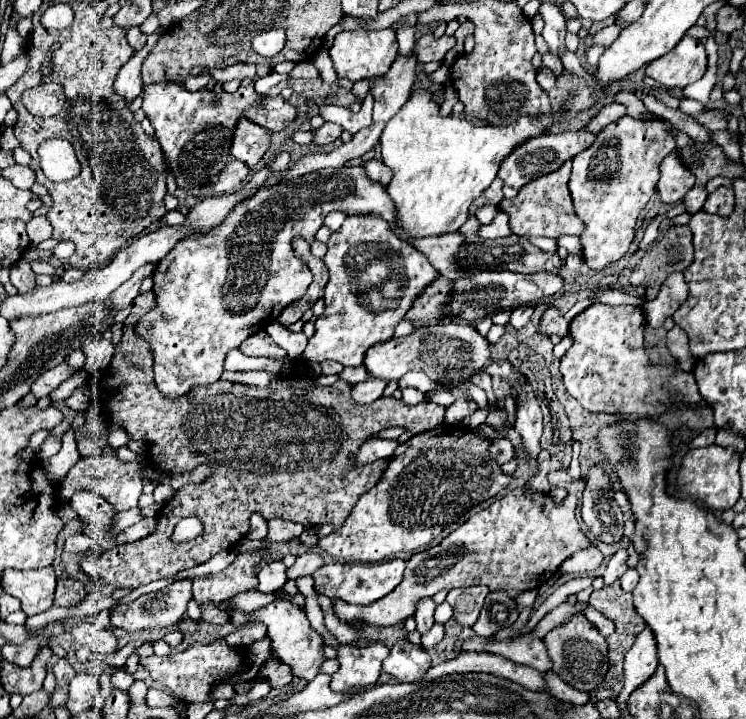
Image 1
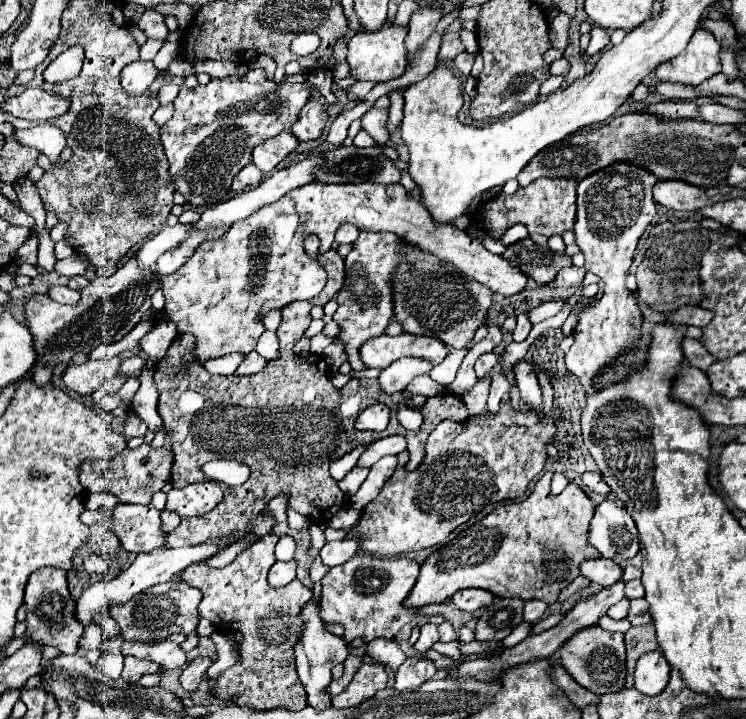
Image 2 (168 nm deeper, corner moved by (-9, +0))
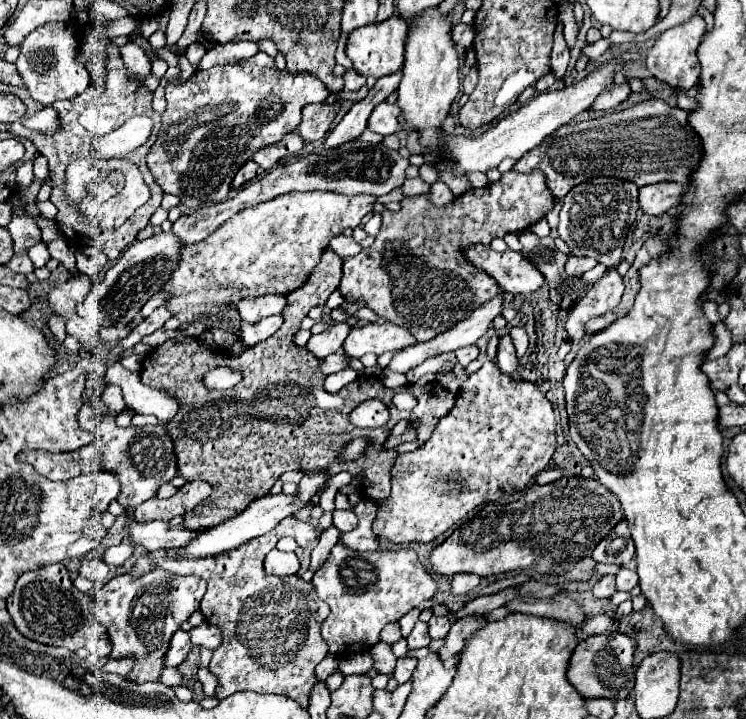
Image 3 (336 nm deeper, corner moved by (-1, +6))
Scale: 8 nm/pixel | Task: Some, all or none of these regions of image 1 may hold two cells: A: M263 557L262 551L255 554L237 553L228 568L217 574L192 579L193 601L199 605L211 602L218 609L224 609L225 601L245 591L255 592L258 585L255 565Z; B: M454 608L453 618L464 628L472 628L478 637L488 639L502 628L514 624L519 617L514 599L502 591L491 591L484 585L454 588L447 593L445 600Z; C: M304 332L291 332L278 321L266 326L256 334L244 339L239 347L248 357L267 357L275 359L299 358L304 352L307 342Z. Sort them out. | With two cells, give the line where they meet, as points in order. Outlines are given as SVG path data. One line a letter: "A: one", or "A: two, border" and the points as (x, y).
A: one
B: two, border (491, 591), (485, 597), (484, 604), (472, 628)
C: two, border (264, 331), (286, 352), (287, 356)

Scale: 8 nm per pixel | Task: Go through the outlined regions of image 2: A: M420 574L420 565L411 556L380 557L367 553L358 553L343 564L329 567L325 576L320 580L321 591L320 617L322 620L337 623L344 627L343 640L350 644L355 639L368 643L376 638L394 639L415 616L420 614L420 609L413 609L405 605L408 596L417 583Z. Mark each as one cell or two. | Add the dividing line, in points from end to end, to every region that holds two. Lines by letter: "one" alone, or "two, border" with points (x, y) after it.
A: one

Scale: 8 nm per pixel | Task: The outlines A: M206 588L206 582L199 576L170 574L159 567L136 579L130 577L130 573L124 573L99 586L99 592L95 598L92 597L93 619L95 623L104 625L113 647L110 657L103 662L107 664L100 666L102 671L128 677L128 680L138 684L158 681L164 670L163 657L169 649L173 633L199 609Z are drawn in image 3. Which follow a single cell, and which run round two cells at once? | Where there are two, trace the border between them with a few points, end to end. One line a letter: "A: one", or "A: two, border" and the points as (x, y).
A: two, border (110, 657), (122, 657), (129, 653), (134, 658), (134, 663), (127, 674), (128, 676)

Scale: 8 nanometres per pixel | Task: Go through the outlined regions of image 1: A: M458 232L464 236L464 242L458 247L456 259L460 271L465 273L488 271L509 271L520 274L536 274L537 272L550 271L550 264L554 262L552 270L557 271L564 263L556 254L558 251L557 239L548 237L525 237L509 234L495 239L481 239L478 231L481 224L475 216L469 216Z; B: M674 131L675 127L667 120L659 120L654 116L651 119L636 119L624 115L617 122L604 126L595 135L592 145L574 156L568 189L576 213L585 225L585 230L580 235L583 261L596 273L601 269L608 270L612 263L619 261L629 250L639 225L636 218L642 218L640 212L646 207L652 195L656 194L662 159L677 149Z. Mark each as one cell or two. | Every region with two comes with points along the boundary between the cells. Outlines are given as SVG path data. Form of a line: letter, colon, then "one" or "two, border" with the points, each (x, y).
A: two, border (531, 238), (530, 241), (544, 252), (555, 253)
B: one

